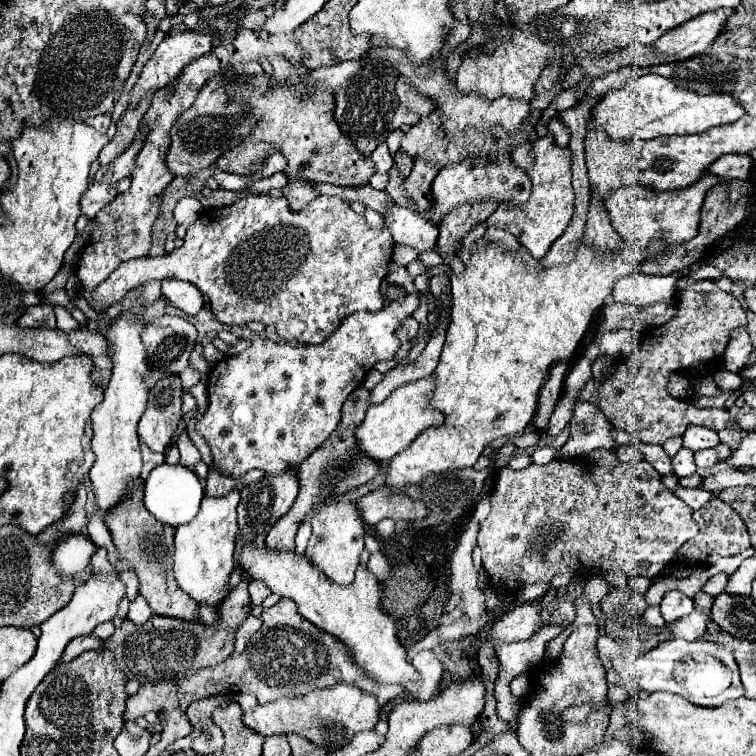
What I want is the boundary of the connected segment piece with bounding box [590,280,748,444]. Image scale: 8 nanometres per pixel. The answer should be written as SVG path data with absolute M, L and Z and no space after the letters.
M698 280L690 286L686 286L686 288L676 292L676 314L674 314L674 318L668 320L666 324L658 326L658 328L648 328L642 334L642 342L640 342L638 350L630 358L622 358L614 364L614 368L610 370L610 376L602 380L600 388L590 398L590 402L594 406L600 406L600 410L604 412L604 416L608 418L608 422L614 428L626 430L628 434L640 438L644 444L664 444L672 436L682 436L690 424L708 426L708 428L718 432L718 430L730 426L728 410L726 408L698 408L692 404L692 400L674 398L668 390L670 376L674 372L680 372L680 370L698 370L698 368L702 368L706 372L714 370L722 362L730 332L740 328L740 326L746 326L746 324L748 324L746 310L738 302L738 298L720 290L714 280Z

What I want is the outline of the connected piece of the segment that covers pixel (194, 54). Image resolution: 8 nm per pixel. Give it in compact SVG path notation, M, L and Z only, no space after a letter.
M186 30L186 32L180 32L180 34L166 36L160 42L160 46L156 48L156 52L152 54L152 58L146 62L146 66L142 68L142 74L140 74L140 78L138 78L138 82L136 82L134 90L132 90L132 96L130 96L130 106L134 106L148 90L164 88L168 82L172 82L174 78L178 78L180 70L188 62L192 62L192 60L208 54L210 48L212 48L212 34L206 32L206 30Z

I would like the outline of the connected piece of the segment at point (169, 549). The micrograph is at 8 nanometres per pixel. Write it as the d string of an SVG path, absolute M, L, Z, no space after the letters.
M142 484L132 492L132 496L120 502L108 512L108 530L114 538L114 546L124 560L130 562L132 570L140 580L140 594L148 600L150 608L158 616L172 616L186 622L198 620L198 604L192 602L178 586L172 576L172 556L174 556L174 528L158 522L142 504Z

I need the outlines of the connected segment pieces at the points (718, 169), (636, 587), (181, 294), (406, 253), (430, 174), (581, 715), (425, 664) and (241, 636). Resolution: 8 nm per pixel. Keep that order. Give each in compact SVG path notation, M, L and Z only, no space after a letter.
M728 154L724 158L718 158L708 168L708 172L716 174L722 182L726 178L744 178L746 180L750 176L752 164L754 164L754 158L748 156L748 154Z
M642 576L630 577L628 580L629 587L637 593L645 594L651 585L650 579Z
M162 280L162 294L172 306L184 310L188 316L196 316L204 306L204 296L190 282Z
M396 246L394 248L394 256L392 256L392 260L396 262L396 264L400 264L400 266L406 266L406 264L410 264L412 260L416 260L418 258L418 254L414 252L414 250L410 250L410 246Z
M414 158L414 168L410 176L404 180L404 188L408 198L416 202L418 212L426 212L432 206L432 182L436 174L440 172L438 166L432 166L430 162L424 162L422 158Z
M574 706L574 708L564 710L564 720L570 720L570 722L584 722L588 712L590 712L590 706Z
M422 650L420 654L414 656L412 666L420 674L420 678L414 684L408 684L406 690L420 702L436 698L436 694L440 694L440 682L444 674L444 668L438 662L438 658L430 650Z
M248 614L248 618L244 622L240 622L240 626L234 630L234 636L236 636L236 652L242 652L248 638L258 632L262 626L262 620L260 618L254 618L252 614Z

